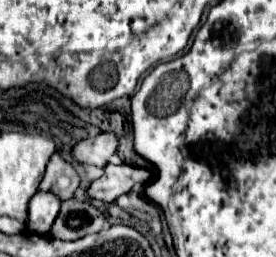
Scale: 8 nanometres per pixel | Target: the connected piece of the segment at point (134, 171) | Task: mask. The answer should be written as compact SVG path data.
M106 163L104 175L90 183L86 189L86 195L96 201L112 203L118 199L118 195L124 195L132 189L140 189L150 179L150 173L142 167L132 165L112 165Z

